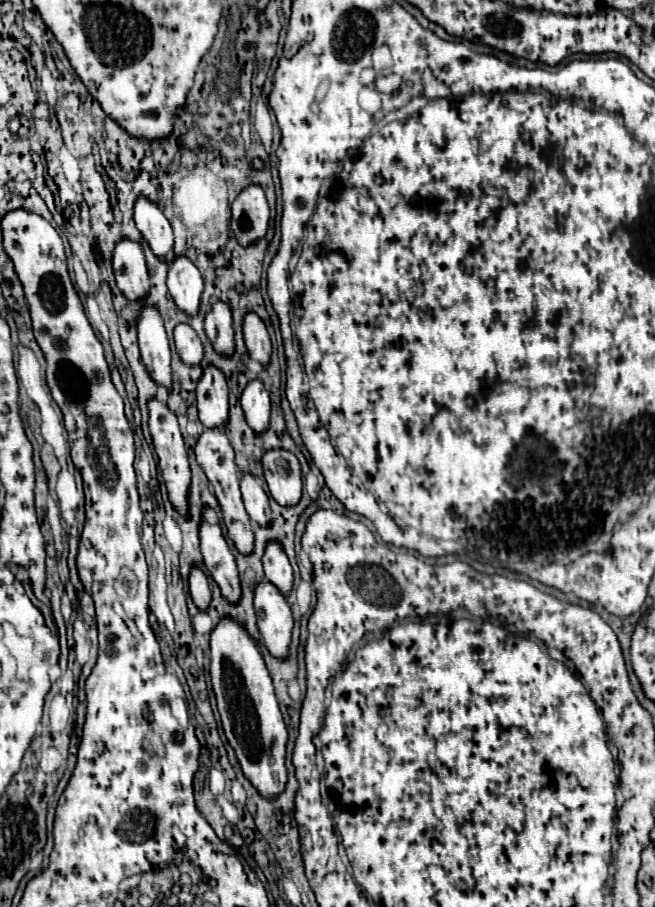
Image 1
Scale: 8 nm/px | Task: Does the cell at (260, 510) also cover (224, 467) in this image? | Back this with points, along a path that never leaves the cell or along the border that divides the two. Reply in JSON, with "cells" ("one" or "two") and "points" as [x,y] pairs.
{"cells":"two","points":[[242,474],[240,482],[241,495],[243,498],[243,503],[246,512],[248,513],[248,516],[250,516],[251,521],[254,523],[254,526]]}

